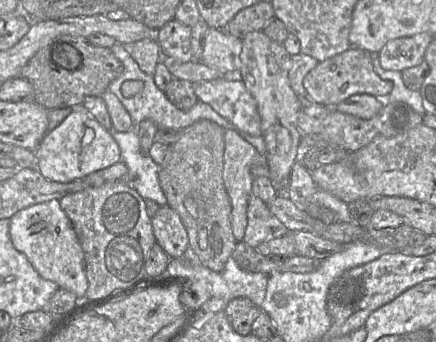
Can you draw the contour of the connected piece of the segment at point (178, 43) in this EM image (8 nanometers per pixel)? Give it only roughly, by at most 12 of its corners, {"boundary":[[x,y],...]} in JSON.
{"boundary":[[172,20],[156,31],[162,57],[193,60],[191,27]]}

